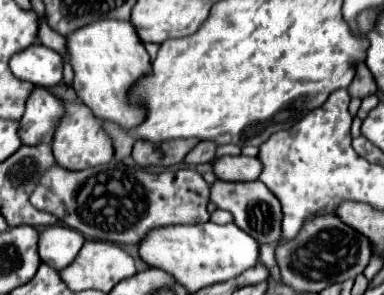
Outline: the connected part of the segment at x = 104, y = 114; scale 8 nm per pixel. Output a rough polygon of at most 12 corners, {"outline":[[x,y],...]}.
{"outline":[[132,23],[68,37],[72,87],[98,119],[144,121],[130,89],[152,67]]}

